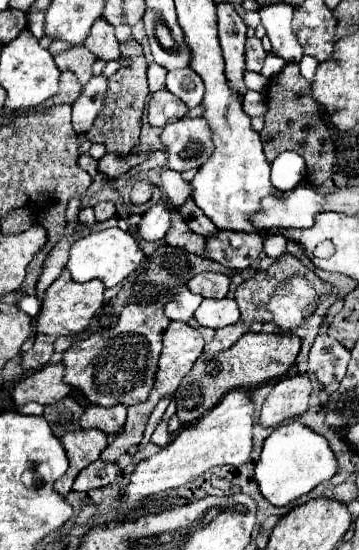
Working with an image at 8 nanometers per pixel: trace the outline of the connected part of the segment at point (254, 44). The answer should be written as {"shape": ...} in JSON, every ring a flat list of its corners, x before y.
{"shape":[[247,38,245,56,247,56,247,70,261,72,261,66,263,66,263,60,265,60,267,52,263,50,259,38]]}

